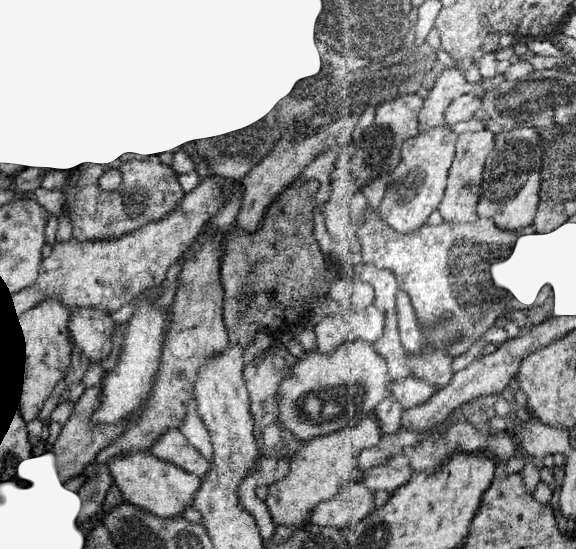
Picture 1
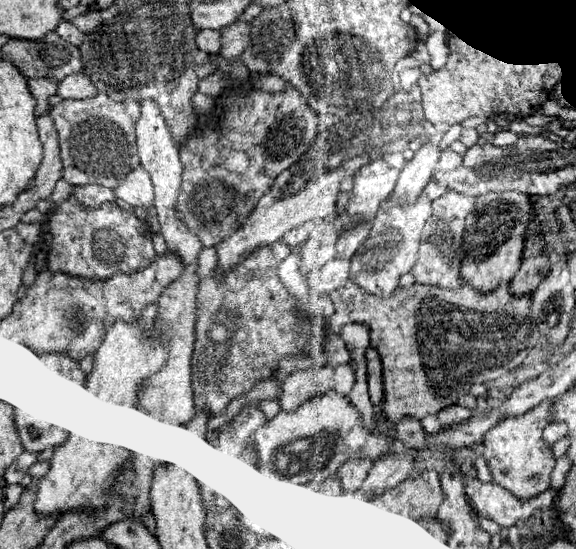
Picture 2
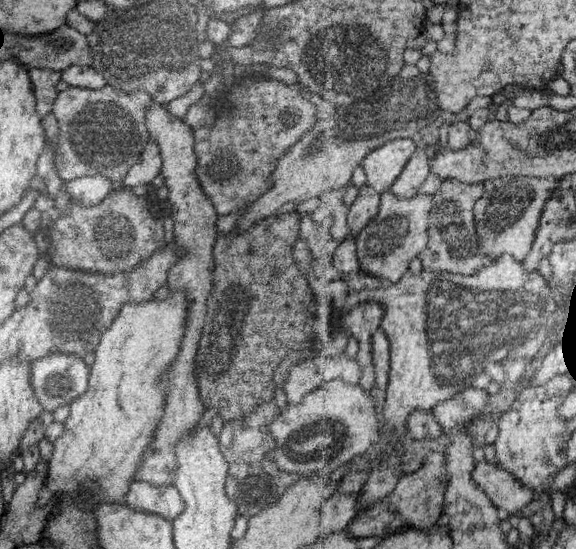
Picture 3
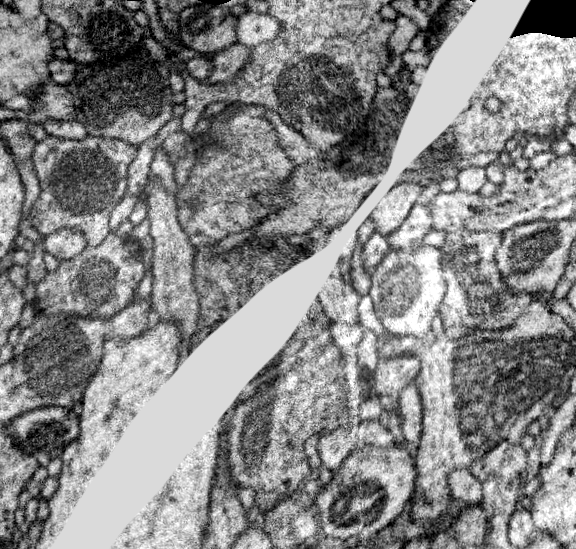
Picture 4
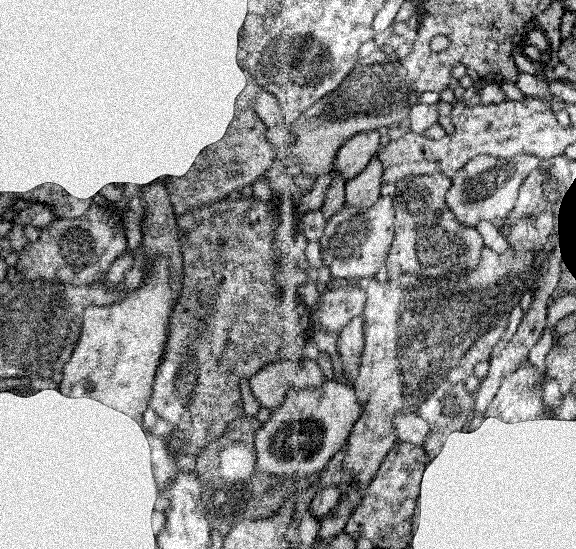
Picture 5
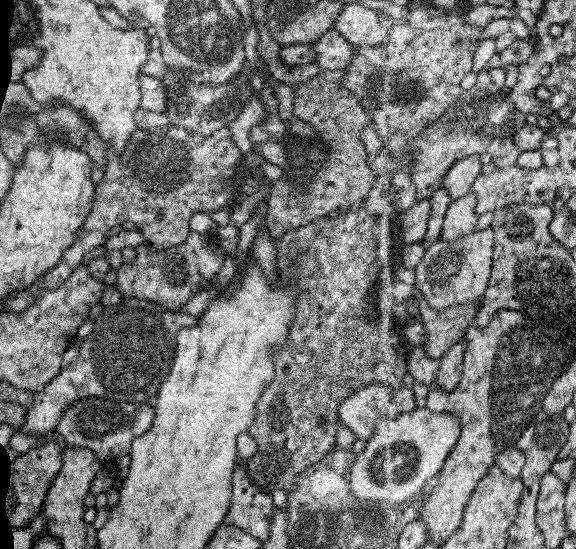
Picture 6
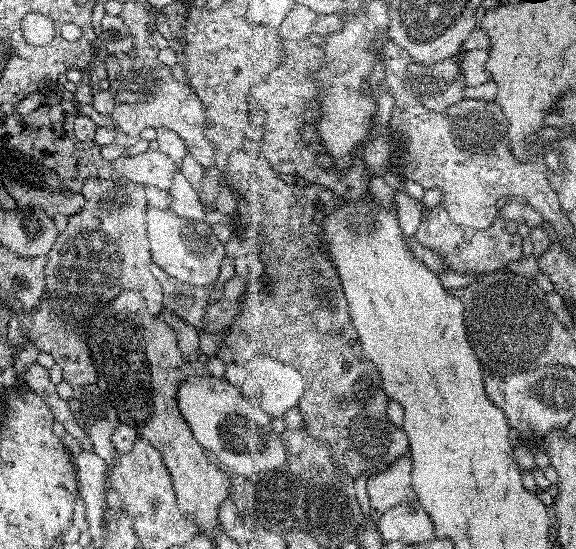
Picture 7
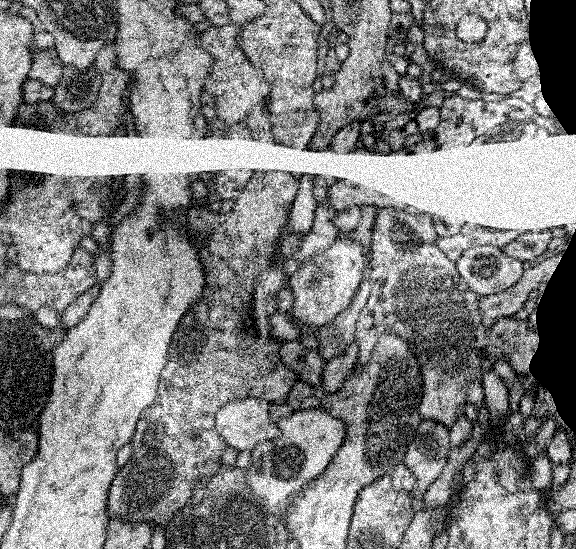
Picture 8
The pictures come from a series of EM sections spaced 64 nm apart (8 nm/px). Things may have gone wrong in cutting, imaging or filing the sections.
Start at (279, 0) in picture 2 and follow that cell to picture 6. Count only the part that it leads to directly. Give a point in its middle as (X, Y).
(360, 25)

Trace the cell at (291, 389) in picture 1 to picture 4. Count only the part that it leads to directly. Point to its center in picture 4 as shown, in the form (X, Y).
(373, 486)

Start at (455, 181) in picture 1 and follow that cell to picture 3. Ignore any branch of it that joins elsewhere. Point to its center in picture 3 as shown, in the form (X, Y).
(452, 240)

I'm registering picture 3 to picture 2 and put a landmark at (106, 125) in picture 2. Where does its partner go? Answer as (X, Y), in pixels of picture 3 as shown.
(111, 113)

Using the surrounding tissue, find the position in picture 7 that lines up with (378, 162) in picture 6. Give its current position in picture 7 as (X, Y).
(259, 135)

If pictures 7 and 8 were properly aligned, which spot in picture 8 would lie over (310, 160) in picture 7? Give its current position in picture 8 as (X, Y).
(202, 187)

